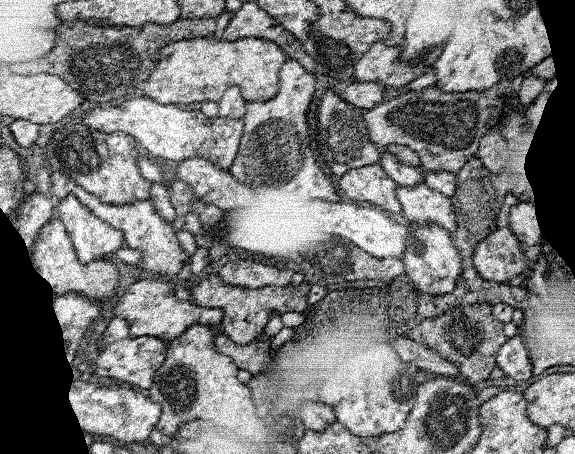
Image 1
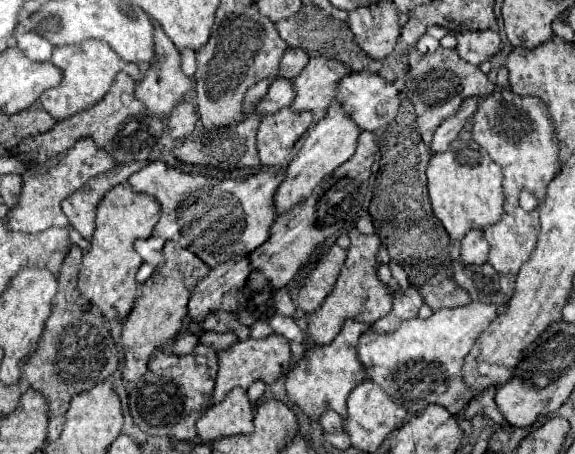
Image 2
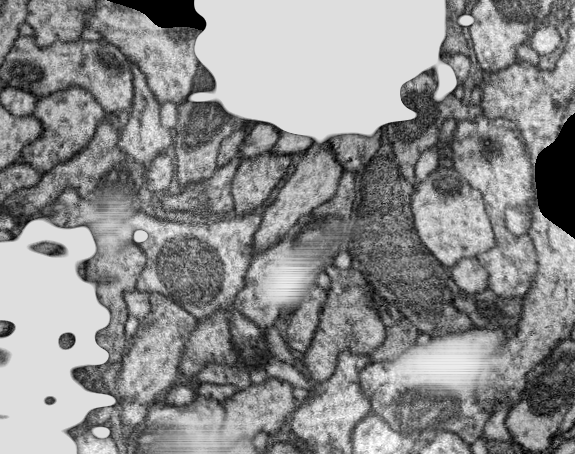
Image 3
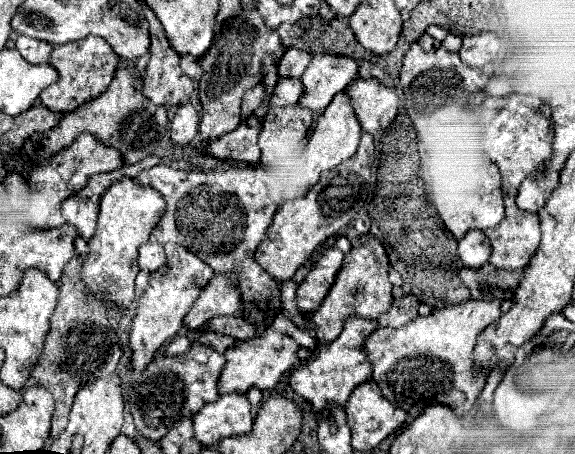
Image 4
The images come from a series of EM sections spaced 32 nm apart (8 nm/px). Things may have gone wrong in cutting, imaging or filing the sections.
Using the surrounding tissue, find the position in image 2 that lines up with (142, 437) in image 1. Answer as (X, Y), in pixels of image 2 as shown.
(456, 430)

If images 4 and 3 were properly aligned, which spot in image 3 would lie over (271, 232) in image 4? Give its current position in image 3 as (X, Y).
(248, 278)

